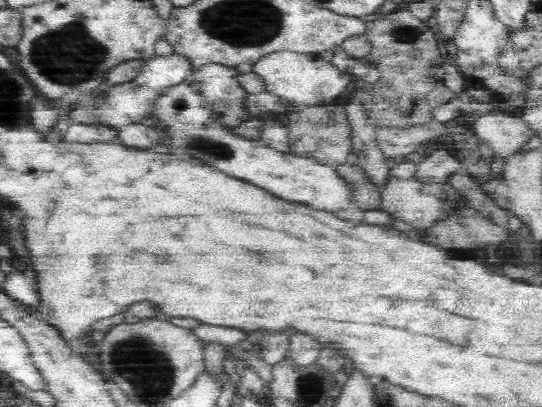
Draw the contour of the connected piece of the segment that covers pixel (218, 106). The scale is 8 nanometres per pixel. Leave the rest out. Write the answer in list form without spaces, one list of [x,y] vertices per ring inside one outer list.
[[[212,63],[192,76],[200,84],[201,107],[209,112],[212,123],[231,128],[254,118],[246,109],[249,92],[238,81],[236,67]]]

